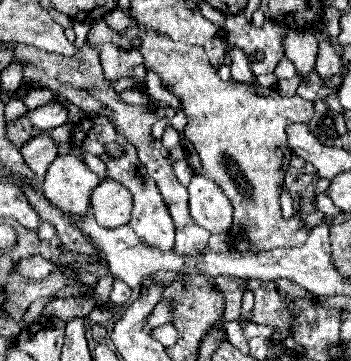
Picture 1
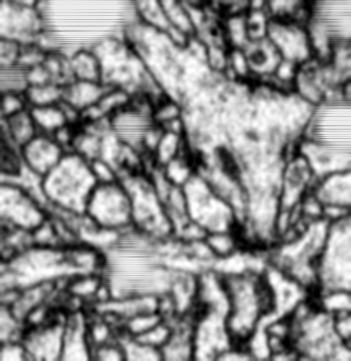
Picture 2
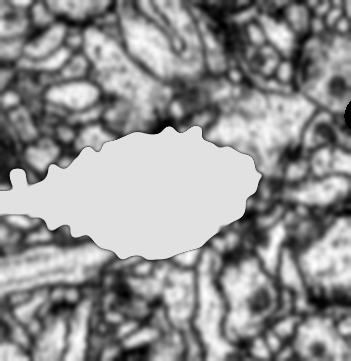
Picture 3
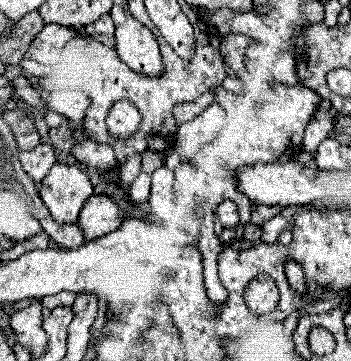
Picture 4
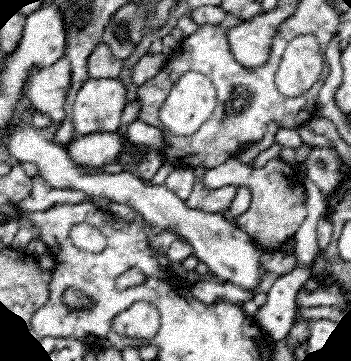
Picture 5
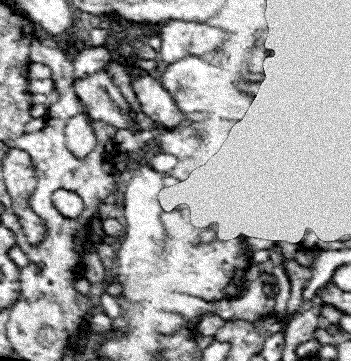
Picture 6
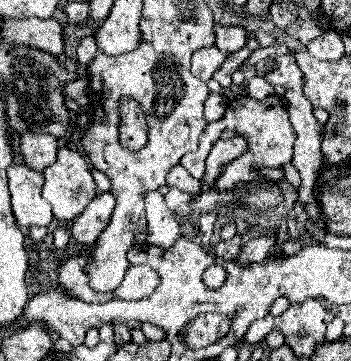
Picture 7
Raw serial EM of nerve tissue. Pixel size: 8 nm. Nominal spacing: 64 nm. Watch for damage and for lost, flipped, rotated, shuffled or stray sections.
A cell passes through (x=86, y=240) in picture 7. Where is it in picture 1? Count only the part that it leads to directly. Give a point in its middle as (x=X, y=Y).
(x=111, y=205)

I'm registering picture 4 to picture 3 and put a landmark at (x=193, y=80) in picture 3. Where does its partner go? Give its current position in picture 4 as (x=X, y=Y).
(x=189, y=87)

